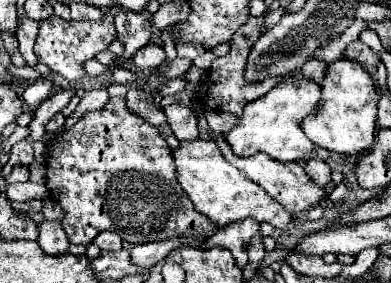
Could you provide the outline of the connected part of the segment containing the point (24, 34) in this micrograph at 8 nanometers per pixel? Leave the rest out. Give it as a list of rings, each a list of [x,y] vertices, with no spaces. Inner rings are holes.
[[[23,16],[23,24],[19,26],[17,30],[17,42],[19,42],[19,52],[21,56],[25,58],[25,62],[29,66],[35,66],[39,60],[33,52],[33,44],[35,44],[35,38],[37,38],[37,32],[39,32],[39,24],[27,16]]]

